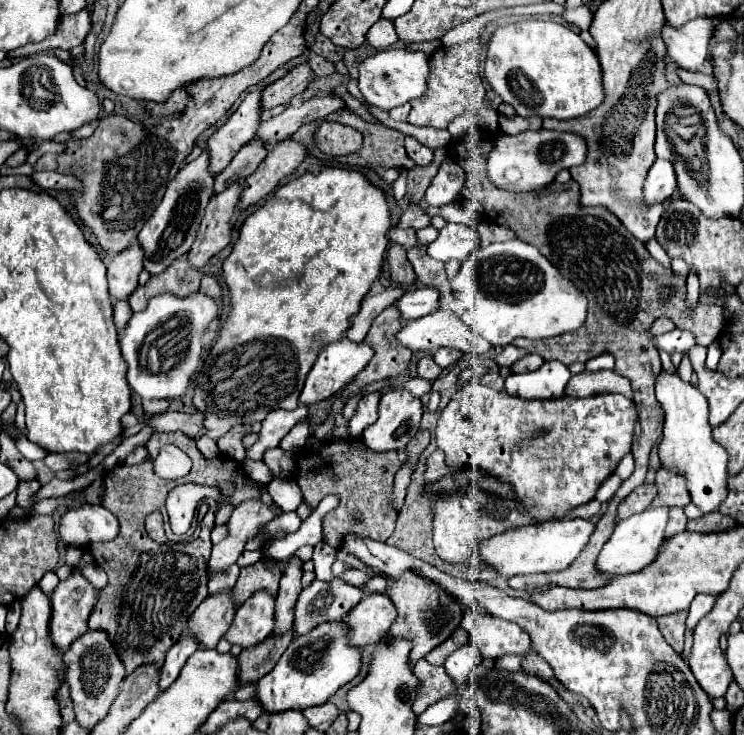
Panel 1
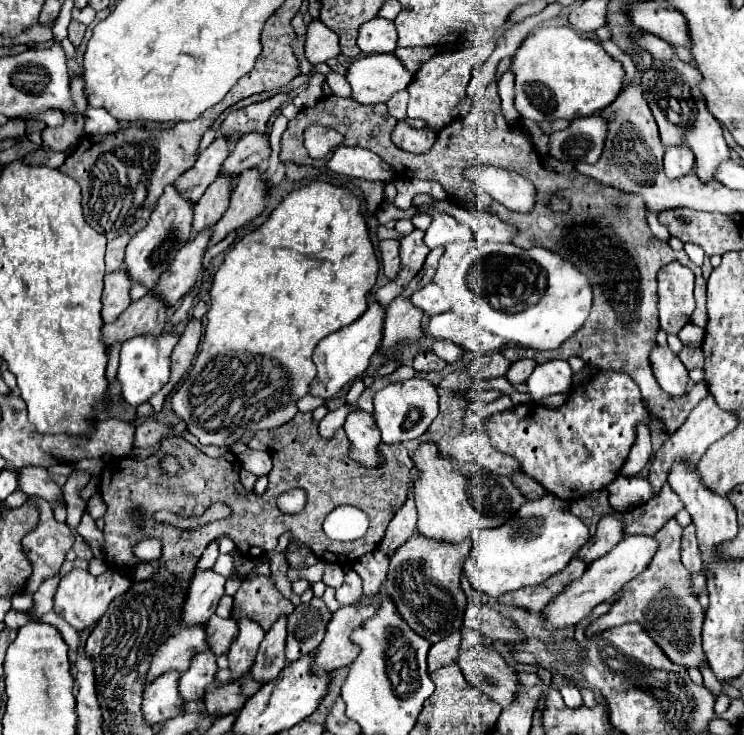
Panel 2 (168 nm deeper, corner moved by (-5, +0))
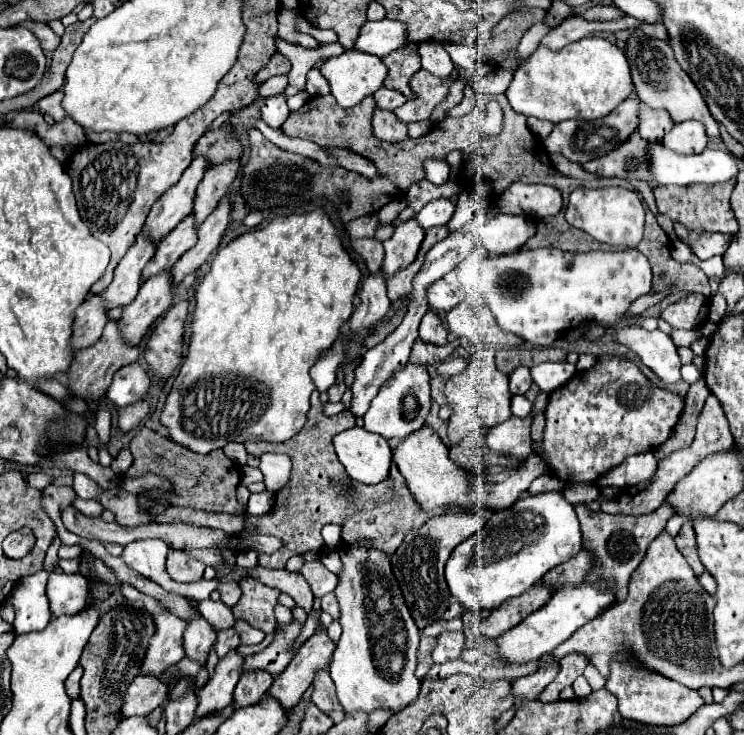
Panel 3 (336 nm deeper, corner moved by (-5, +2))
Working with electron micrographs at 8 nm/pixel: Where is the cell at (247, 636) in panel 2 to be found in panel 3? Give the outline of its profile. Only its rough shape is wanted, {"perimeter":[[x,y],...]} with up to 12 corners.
{"perimeter":[[232,649],[200,693],[198,717],[234,701],[244,657]]}

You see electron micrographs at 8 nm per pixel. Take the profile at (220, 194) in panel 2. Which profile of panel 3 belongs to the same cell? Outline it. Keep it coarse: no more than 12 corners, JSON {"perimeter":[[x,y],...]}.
{"perimeter":[[190,213],[160,241],[144,279],[170,269],[198,241]]}

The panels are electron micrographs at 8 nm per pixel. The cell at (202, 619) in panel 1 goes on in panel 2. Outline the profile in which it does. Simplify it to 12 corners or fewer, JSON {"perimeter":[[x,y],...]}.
{"perimeter":[[204,625],[182,629],[152,657],[146,685],[184,673],[206,651]]}

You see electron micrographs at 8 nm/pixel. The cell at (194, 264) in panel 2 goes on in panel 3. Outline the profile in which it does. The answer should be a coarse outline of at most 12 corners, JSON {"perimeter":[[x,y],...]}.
{"perimeter":[[170,269],[142,283],[120,321],[140,341],[172,305]]}

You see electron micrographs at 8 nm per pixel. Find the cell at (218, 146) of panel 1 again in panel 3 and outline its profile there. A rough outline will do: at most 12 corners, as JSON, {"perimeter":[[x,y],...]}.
{"perimeter":[[196,155],[180,181],[152,205],[144,231],[170,233],[192,213],[208,159]]}

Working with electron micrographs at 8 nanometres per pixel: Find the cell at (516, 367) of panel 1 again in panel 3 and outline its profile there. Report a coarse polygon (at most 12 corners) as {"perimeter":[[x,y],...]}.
{"perimeter":[[516,367],[510,375],[510,391],[524,395],[532,385],[530,369]]}

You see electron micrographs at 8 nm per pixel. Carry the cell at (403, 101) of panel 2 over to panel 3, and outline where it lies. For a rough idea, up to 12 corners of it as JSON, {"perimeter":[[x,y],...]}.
{"perimeter":[[394,89],[374,93],[378,107],[394,111],[406,97]]}

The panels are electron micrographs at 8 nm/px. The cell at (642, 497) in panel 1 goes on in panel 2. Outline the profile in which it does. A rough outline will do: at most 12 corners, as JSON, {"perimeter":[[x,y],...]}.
{"perimeter":[[602,517],[596,535],[576,553],[592,563],[604,557],[622,537],[622,523]]}

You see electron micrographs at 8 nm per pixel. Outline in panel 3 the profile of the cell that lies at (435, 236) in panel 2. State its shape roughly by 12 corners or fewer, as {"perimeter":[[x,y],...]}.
{"perimeter":[[430,201],[418,215],[424,231],[448,225],[456,205]]}

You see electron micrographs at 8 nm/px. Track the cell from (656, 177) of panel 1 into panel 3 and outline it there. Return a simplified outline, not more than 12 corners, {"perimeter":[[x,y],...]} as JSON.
{"perimeter":[[698,121],[674,125],[662,139],[680,155],[702,153],[708,137]]}

